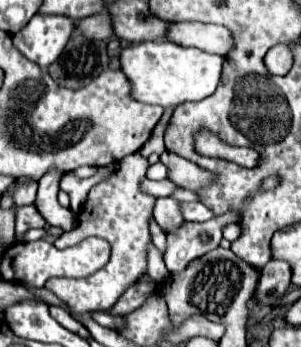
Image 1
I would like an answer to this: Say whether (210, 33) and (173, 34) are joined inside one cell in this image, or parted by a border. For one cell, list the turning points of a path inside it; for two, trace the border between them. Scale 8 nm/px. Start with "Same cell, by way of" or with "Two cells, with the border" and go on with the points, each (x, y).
Same cell, by way of (192, 35)

